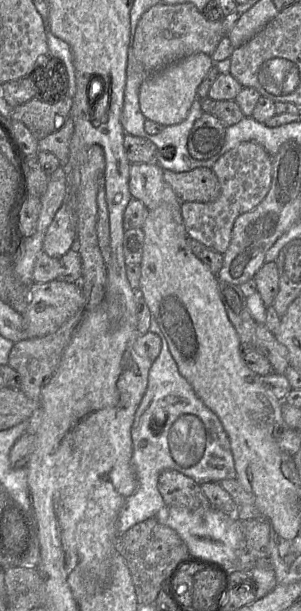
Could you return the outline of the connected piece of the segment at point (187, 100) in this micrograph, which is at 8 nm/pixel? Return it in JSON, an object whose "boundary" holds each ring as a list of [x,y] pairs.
{"boundary":[[[195,53],[145,78],[139,90],[139,107],[144,117],[163,127],[183,122],[197,98],[197,88],[213,65],[211,56]]]}

